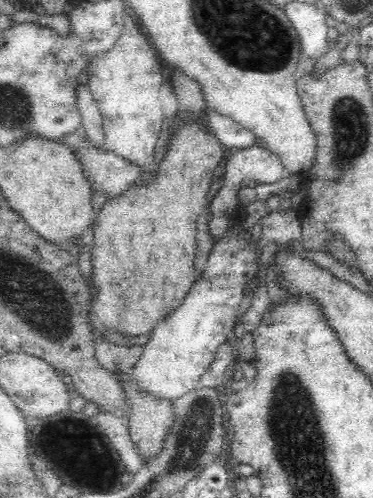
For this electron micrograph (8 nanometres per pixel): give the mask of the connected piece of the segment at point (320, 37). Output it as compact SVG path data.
M290 2L284 11L298 34L301 55L315 62L324 57L329 52L329 27L325 15L315 5L302 2Z

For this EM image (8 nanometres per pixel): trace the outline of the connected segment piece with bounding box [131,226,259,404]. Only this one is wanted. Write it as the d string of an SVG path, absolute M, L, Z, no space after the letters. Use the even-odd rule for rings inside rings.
M236 226L230 228L227 235L214 245L208 256L203 276L198 277L179 307L162 319L148 334L144 351L131 370L134 383L140 387L140 391L146 391L156 399L168 399L173 404L177 398L202 386L201 376L212 364L220 342L231 338L237 322L236 317L240 312L238 308L243 299L242 290L246 283L255 278L259 262L256 258L256 245L248 243L250 232L236 235L236 229Z

